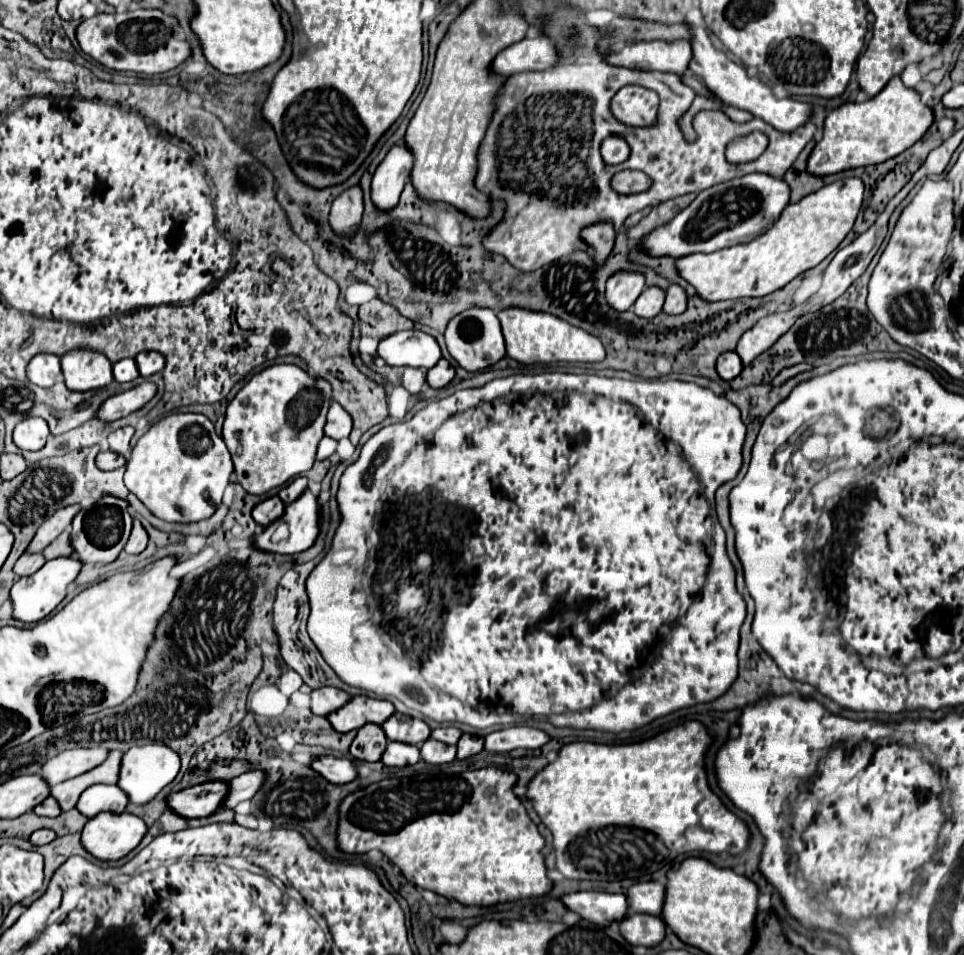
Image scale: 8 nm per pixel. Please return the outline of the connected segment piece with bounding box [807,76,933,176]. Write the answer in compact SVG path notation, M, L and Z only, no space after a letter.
M897 76L877 96L865 102L845 102L829 112L823 138L813 148L807 170L811 174L825 176L857 166L881 164L911 148L927 132L931 122L933 110L921 102L917 90L905 86Z

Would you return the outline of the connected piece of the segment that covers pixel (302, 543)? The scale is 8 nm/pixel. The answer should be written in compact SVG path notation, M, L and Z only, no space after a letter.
M307 488L295 502L287 504L283 520L289 524L291 538L287 542L271 542L271 536L279 522L273 522L265 528L261 536L255 538L255 546L261 550L277 552L277 554L297 554L311 548L321 530L321 512L317 496Z

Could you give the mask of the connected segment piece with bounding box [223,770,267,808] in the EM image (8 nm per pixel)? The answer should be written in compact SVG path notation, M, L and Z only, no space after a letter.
M251 770L251 772L245 772L245 774L233 778L229 782L231 788L229 788L229 796L227 796L223 808L235 808L241 800L253 798L265 784L265 778L267 778L267 774L263 770Z

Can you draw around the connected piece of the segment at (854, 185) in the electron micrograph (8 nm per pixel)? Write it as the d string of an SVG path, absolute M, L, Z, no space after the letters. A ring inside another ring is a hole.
M847 178L827 184L803 200L789 204L781 218L763 236L711 254L701 252L679 258L679 274L695 286L701 298L709 302L767 296L783 288L805 270L815 268L843 242L861 210L863 192L865 184L861 178Z

